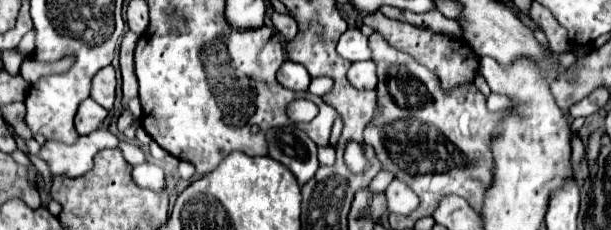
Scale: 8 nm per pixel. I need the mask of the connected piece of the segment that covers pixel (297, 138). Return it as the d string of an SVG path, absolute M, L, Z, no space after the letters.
M295 125L269 129L267 147L269 157L283 163L297 177L299 185L305 185L319 167L317 145Z

